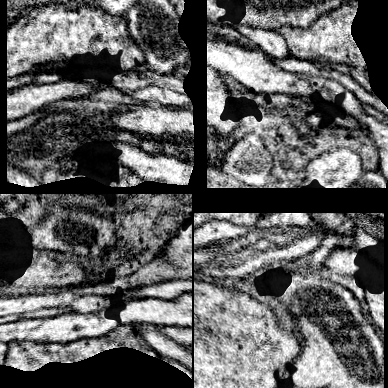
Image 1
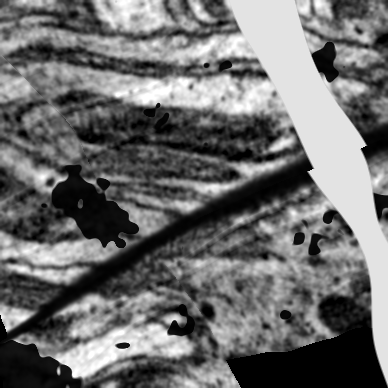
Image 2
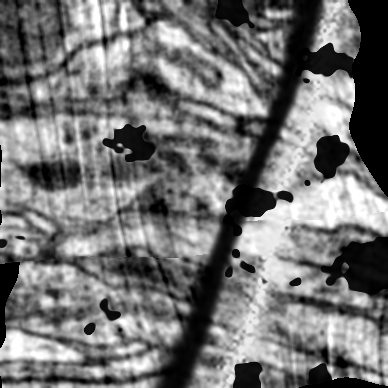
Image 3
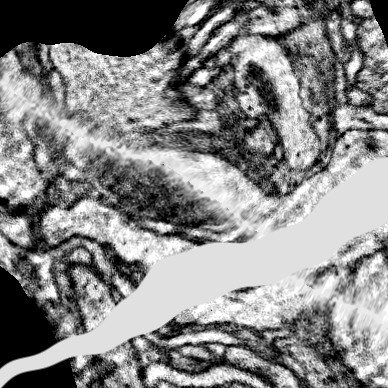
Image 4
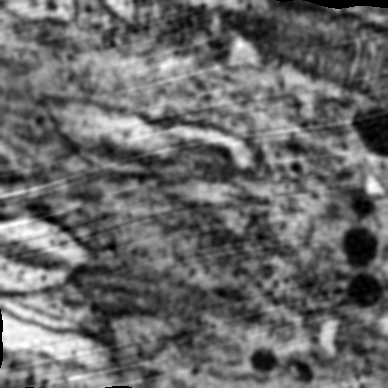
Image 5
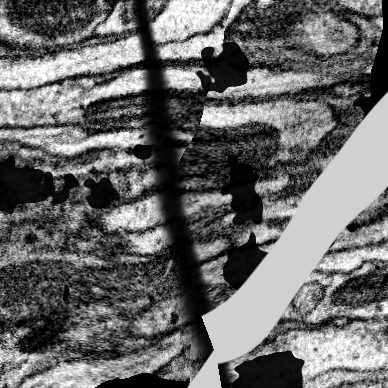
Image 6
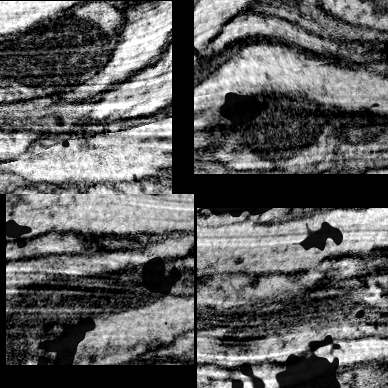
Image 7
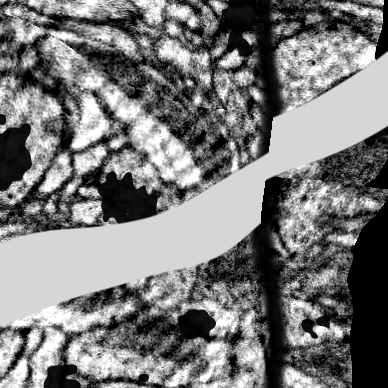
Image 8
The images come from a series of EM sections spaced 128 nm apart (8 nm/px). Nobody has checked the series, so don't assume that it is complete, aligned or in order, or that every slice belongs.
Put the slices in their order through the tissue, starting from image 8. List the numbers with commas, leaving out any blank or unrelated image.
8, 4, 1, 3, 7, 6, 2, 5

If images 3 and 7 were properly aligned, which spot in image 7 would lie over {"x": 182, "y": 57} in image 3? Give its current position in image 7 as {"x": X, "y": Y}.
{"x": 251, "y": 3}

